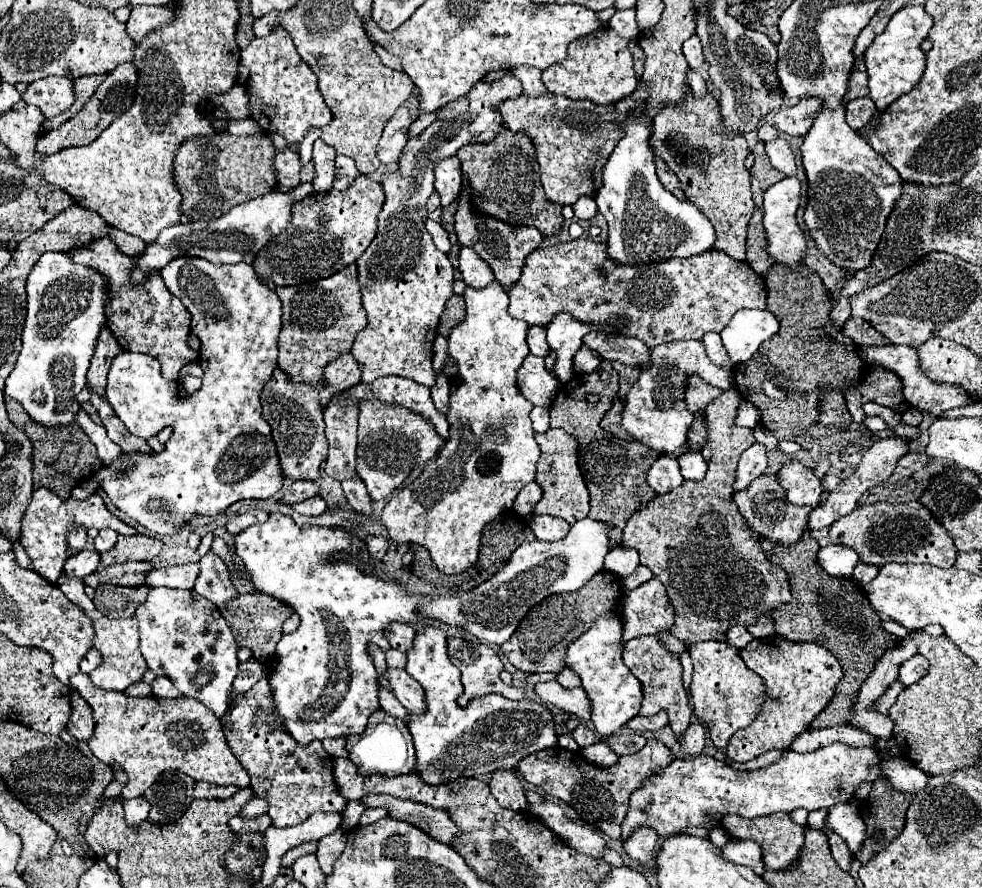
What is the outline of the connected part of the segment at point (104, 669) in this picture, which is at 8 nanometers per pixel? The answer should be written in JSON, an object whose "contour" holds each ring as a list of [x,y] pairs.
{"contour":[[[65,575],[59,577],[57,587],[67,595],[67,599],[71,603],[75,603],[79,609],[83,609],[83,613],[93,621],[93,629],[95,629],[95,637],[93,637],[93,647],[101,653],[103,661],[97,669],[93,669],[89,673],[91,681],[95,687],[105,689],[105,691],[119,691],[123,693],[129,685],[139,683],[143,679],[143,673],[147,671],[147,663],[139,651],[139,633],[137,633],[137,621],[133,621],[133,617],[129,619],[109,619],[103,613],[99,613],[93,605],[93,601],[85,595],[81,581],[69,581]]]}

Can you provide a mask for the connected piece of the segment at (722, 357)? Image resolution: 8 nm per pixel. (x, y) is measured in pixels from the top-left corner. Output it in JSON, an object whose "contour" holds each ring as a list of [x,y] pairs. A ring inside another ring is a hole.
{"contour":[[[705,333],[703,345],[705,345],[707,357],[709,357],[715,365],[721,365],[721,367],[727,367],[727,369],[733,367],[731,361],[729,361],[729,357],[727,357],[727,353],[725,353],[725,347],[723,347],[723,343],[721,343],[719,333]]]}

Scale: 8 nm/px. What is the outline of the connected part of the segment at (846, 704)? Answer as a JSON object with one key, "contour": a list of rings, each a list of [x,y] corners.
{"contour":[[[805,531],[805,537],[801,537],[799,545],[791,545],[789,549],[781,549],[781,545],[769,545],[767,541],[763,541],[761,545],[769,561],[785,569],[793,597],[791,603],[779,605],[773,611],[775,631],[789,641],[811,641],[829,649],[843,667],[843,677],[835,687],[833,699],[813,719],[811,727],[823,729],[823,727],[847,725],[849,717],[853,715],[851,705],[853,697],[857,697],[857,689],[861,687],[865,677],[869,677],[869,673],[873,671],[877,657],[881,657],[885,649],[899,645],[899,637],[887,633],[881,627],[877,611],[871,607],[863,587],[857,581],[847,579],[847,583],[841,583],[839,579],[833,579],[819,569],[819,565],[815,563],[819,543],[811,537],[809,531]]]}

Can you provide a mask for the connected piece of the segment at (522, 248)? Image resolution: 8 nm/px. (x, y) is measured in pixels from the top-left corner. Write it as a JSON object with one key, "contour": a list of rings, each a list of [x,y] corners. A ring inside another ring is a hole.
{"contour":[[[461,197],[461,209],[457,209],[455,217],[455,231],[459,245],[471,247],[491,267],[495,281],[505,291],[509,291],[509,287],[513,287],[519,281],[525,259],[543,243],[543,235],[533,227],[511,227],[511,225],[501,225],[491,217],[477,217],[477,213],[469,209],[469,197]]]}

